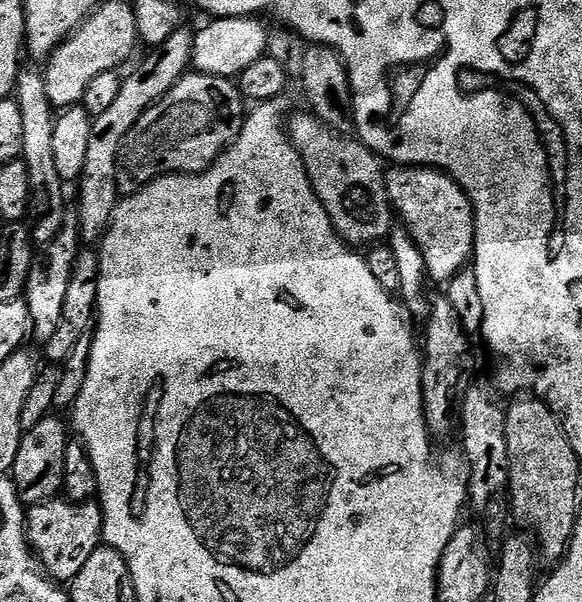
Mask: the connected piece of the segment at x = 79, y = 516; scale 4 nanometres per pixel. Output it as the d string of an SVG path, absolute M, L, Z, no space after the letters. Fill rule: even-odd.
M57 496L50 502L39 502L26 510L28 544L41 567L57 583L68 584L82 572L86 560L102 544L104 536L104 512L99 501L74 502Z

